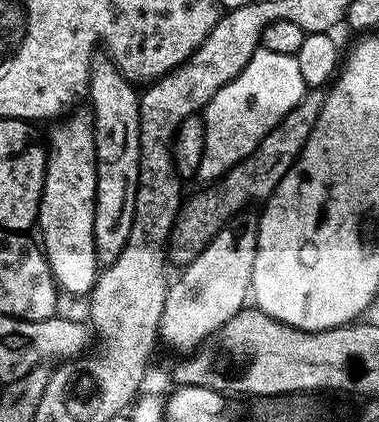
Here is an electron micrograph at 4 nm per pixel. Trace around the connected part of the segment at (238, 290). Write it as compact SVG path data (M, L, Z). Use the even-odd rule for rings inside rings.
M233 221L219 230L202 248L202 252L193 262L187 263L184 270L169 285L166 292L166 308L162 308L160 321L160 342L170 349L177 350L177 355L187 356L193 350L200 349L201 344L209 341L217 330L221 330L240 310L245 309L248 290L254 286L254 260L258 248L258 226L255 221Z

